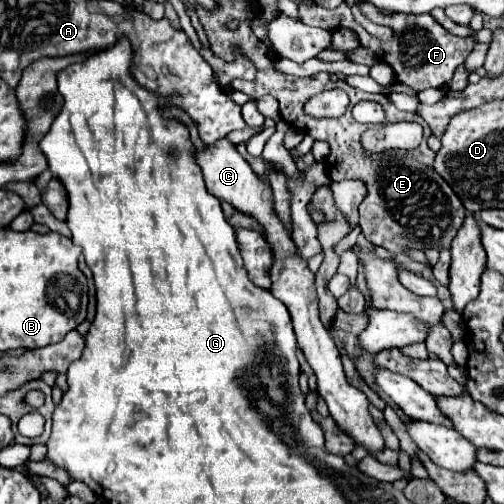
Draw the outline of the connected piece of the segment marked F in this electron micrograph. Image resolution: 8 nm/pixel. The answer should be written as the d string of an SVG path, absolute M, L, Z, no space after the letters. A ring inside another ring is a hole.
M429 13L427 15L383 15L383 23L393 27L397 37L387 43L379 43L377 55L385 63L389 63L395 71L399 83L413 87L415 91L423 91L429 87L445 87L459 65L465 63L467 55L473 51L473 37L457 37L443 29Z

